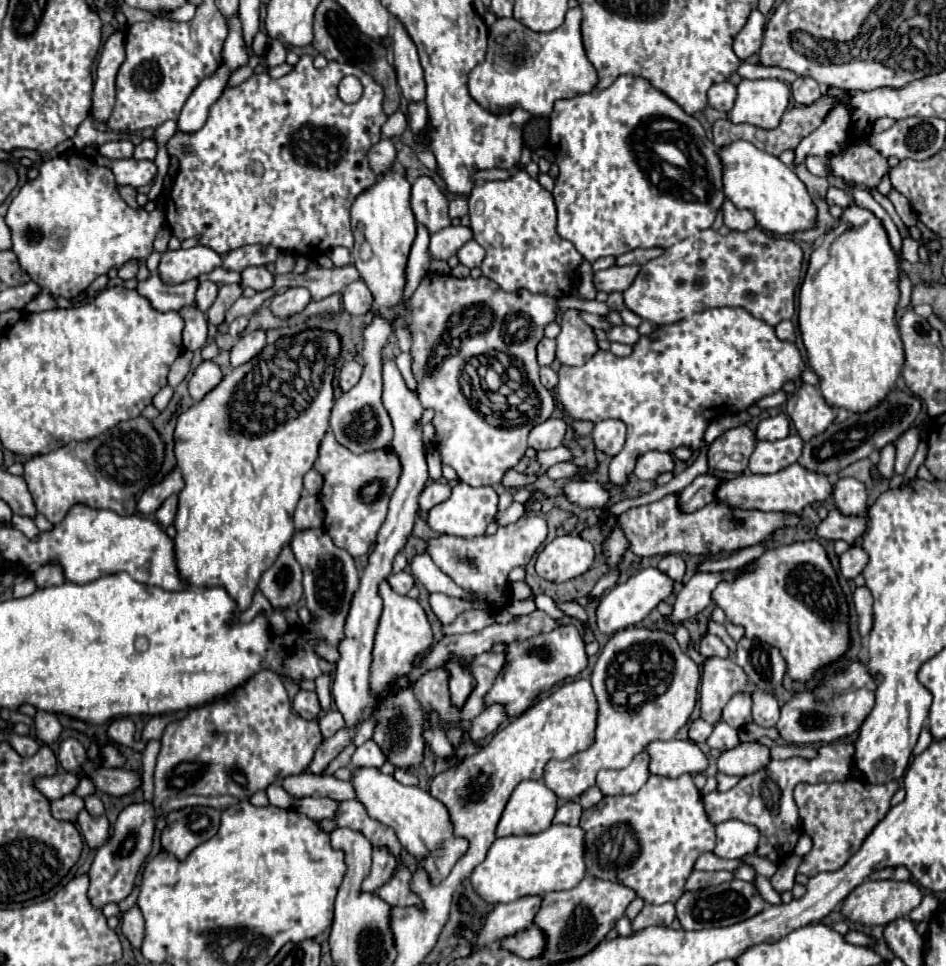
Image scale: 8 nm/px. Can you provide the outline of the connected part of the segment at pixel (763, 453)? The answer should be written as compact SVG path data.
M788 435L778 441L756 441L756 449L750 457L748 469L752 473L776 473L784 465L798 461L802 449L802 439L798 435Z

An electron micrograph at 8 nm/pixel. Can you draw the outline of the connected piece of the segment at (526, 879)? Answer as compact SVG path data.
M550 825L538 835L510 835L494 839L486 859L472 871L470 883L486 903L510 903L526 895L572 889L584 877L584 833L580 827Z

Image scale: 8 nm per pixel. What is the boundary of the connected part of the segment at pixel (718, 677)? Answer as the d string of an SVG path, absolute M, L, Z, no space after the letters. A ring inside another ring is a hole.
M708 657L702 665L702 679L700 679L700 717L708 723L718 723L720 713L732 693L756 689L746 673L730 659Z

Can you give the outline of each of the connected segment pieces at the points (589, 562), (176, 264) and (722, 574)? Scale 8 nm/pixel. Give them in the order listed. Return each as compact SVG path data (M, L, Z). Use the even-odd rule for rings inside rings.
M574 535L556 537L536 559L536 571L546 581L566 583L584 575L594 565L594 547Z
M198 245L194 249L166 251L160 259L158 273L164 283L176 285L212 273L220 265L222 265L222 257L218 253L214 253L204 245Z
M718 571L718 573L698 573L694 575L682 591L676 595L676 603L672 607L672 613L666 615L668 623L684 623L686 619L698 615L702 609L706 609L712 603L712 589L716 587L716 581L730 581L736 577L738 571Z

